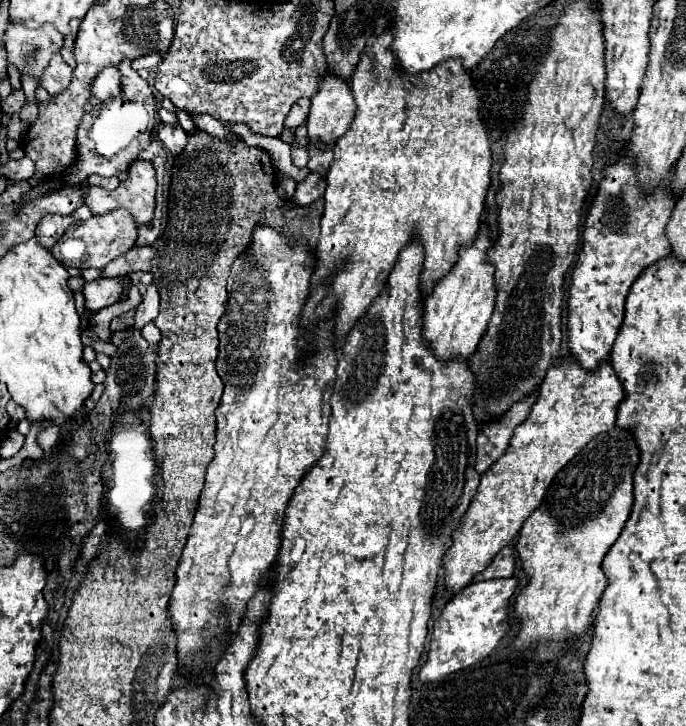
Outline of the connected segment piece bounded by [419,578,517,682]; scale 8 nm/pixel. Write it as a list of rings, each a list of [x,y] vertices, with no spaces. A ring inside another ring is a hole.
[[[499,578],[499,580],[483,580],[473,582],[463,592],[455,594],[439,614],[433,626],[431,644],[427,652],[427,662],[419,670],[421,682],[439,682],[445,676],[469,668],[475,662],[483,660],[507,634],[507,602],[515,592],[515,578]]]

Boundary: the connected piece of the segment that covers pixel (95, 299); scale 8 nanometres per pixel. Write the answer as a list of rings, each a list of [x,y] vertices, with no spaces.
[[[117,276],[117,278],[99,278],[93,282],[87,282],[83,288],[85,296],[85,308],[99,312],[111,304],[115,304],[131,286],[129,276]]]

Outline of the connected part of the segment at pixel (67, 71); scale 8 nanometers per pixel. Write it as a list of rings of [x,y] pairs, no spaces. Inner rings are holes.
[[[61,54],[53,56],[53,62],[49,62],[49,68],[45,70],[45,76],[41,78],[41,86],[49,94],[61,94],[71,84],[71,68],[63,62]]]

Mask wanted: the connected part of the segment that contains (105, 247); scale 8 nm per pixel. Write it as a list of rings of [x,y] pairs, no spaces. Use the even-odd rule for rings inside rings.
[[[113,210],[109,214],[103,216],[91,216],[85,222],[75,222],[69,226],[69,230],[65,232],[65,236],[51,248],[51,254],[55,256],[55,260],[63,266],[71,266],[71,268],[105,268],[111,260],[115,260],[117,256],[121,256],[123,252],[131,250],[137,242],[137,226],[133,216],[125,210]]]

